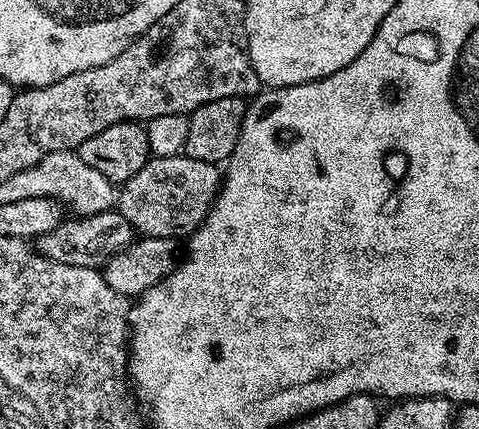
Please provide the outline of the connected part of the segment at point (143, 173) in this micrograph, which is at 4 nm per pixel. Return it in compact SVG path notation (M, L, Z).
M186 153L160 159L152 157L118 188L117 210L140 236L179 241L190 237L203 224L220 186L220 168L209 161L191 159Z

